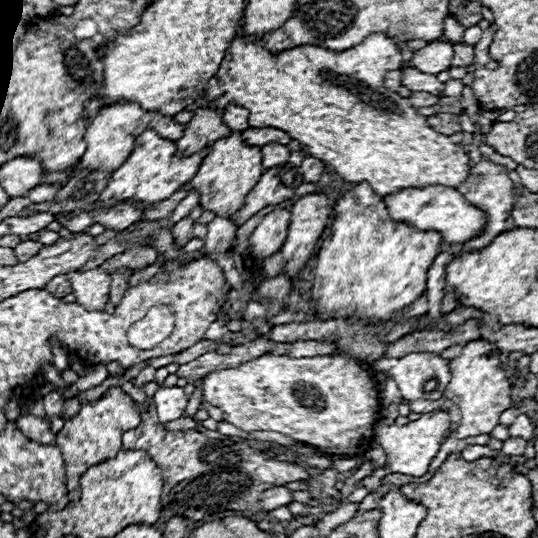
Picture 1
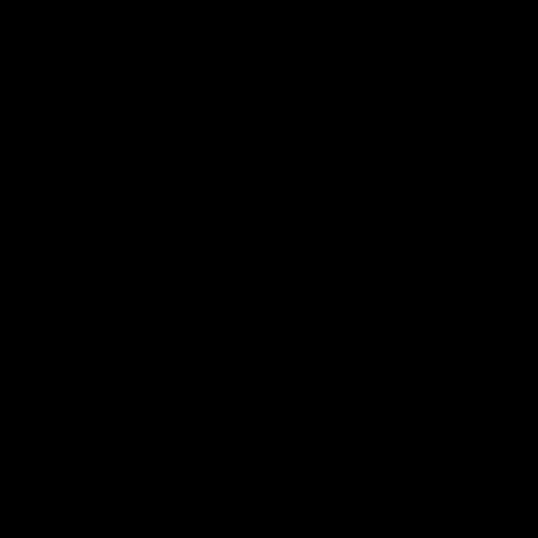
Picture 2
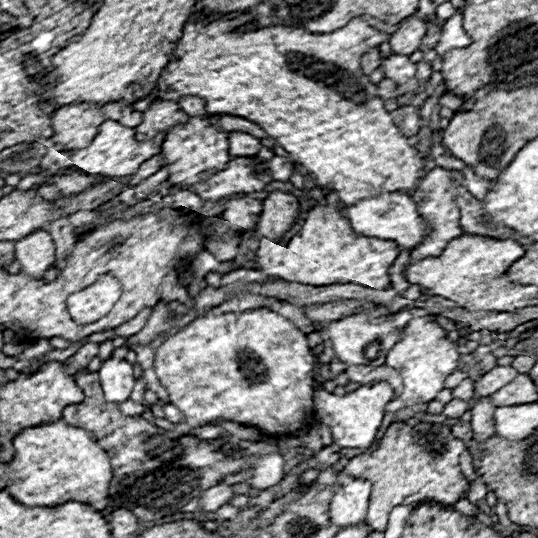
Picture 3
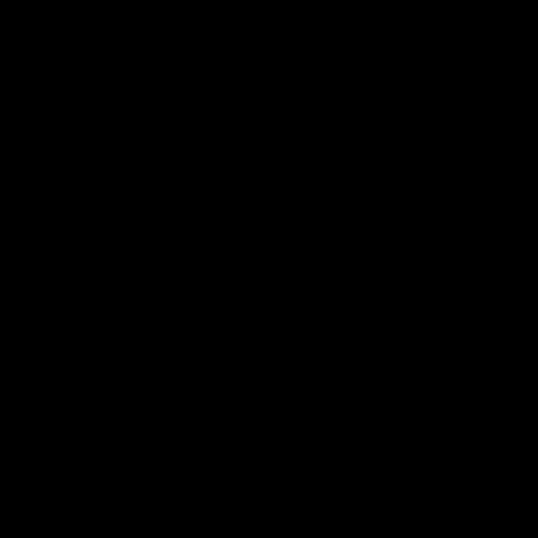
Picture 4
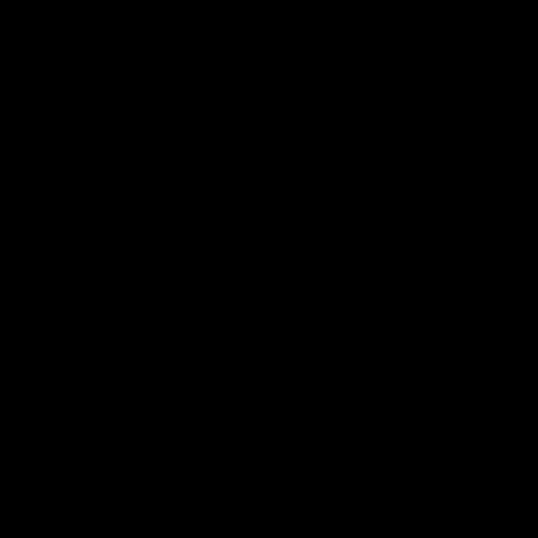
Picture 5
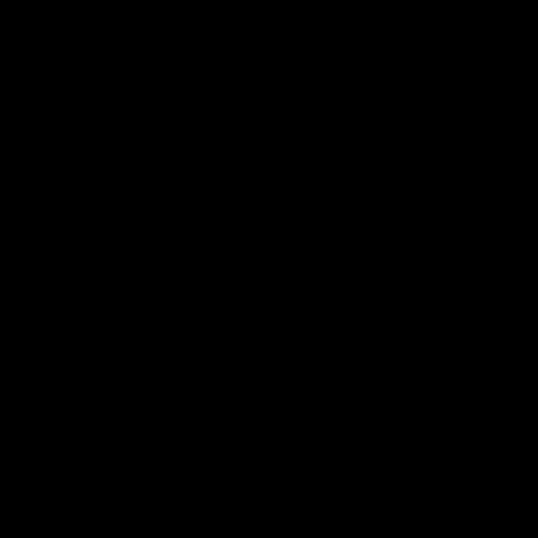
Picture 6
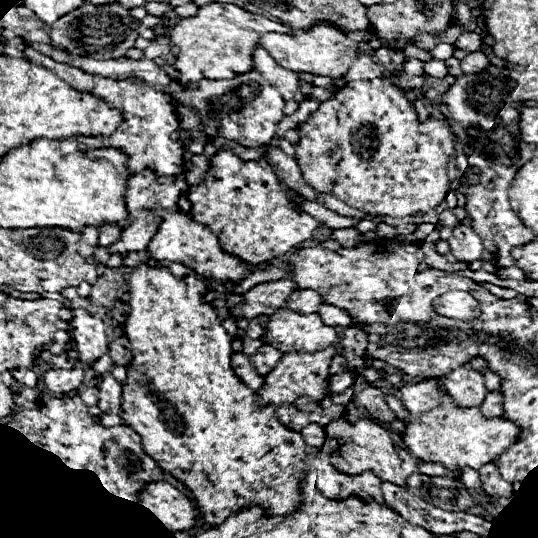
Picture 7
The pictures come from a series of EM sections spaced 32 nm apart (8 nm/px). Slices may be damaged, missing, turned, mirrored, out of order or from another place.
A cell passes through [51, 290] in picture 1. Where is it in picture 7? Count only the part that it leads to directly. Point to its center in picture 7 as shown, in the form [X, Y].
[493, 405]

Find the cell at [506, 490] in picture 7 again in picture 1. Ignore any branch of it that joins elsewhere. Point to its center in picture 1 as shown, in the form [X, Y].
[25, 250]

